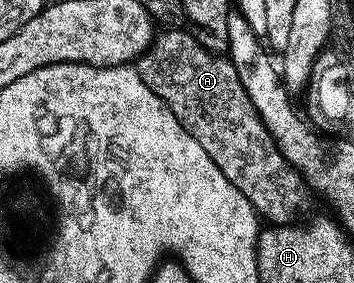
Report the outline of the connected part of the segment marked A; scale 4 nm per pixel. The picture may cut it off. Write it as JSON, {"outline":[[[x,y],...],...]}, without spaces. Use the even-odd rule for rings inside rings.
{"outline":[[[169,28],[161,31],[161,33],[161,36],[159,33],[159,35],[153,39],[150,47],[145,50],[142,55],[140,55],[139,60],[135,61],[134,71],[140,75],[142,82],[146,82],[146,86],[153,92],[154,95],[156,95],[157,101],[159,101],[163,107],[165,104],[165,106],[172,111],[173,118],[176,119],[177,122],[180,123],[190,135],[192,135],[191,139],[195,141],[195,143],[201,144],[201,146],[207,150],[210,154],[210,158],[214,163],[216,163],[216,168],[218,170],[222,170],[222,174],[235,186],[236,189],[238,189],[238,191],[241,192],[242,195],[244,195],[245,198],[251,202],[252,207],[256,209],[257,213],[259,213],[263,219],[265,216],[265,218],[268,219],[268,222],[275,222],[277,225],[289,223],[289,221],[296,218],[296,215],[298,215],[299,212],[307,206],[310,189],[308,185],[304,183],[304,177],[301,176],[291,164],[286,162],[286,158],[278,150],[278,146],[274,142],[272,135],[264,129],[262,118],[254,110],[254,106],[250,102],[250,98],[246,94],[246,90],[238,78],[238,70],[234,70],[232,61],[228,59],[227,55],[207,52],[205,48],[202,47],[202,45],[199,44],[192,36],[191,31],[181,30],[179,28]]]}

